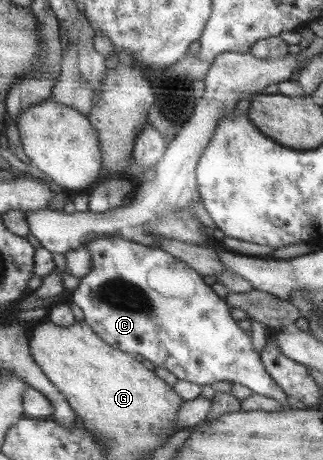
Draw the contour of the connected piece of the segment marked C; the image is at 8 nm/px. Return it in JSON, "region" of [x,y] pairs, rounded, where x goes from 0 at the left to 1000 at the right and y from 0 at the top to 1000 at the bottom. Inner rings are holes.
{"region":[[[313,513],[285,520],[285,524],[269,524],[260,537],[276,554],[282,554],[282,583],[276,583],[269,598],[260,598],[248,607],[245,620],[220,630],[220,654],[254,672],[260,700],[282,711],[307,737],[316,737],[331,750],[344,750],[344,754],[384,763],[409,774],[430,772],[430,776],[440,776],[449,789],[467,798],[486,796],[514,802],[523,811],[536,811],[551,826],[585,828],[585,833],[607,833],[610,837],[647,837],[659,833],[659,828],[690,826],[737,833],[740,837],[752,837],[752,841],[768,841],[780,852],[820,859],[820,863],[833,863],[833,867],[870,876],[876,889],[907,885],[904,874],[882,859],[870,839],[861,839],[817,804],[802,772],[789,767],[789,754],[783,754],[774,728],[737,711],[734,698],[718,693],[712,685],[709,663],[653,628],[650,620],[632,615],[628,600],[598,589],[576,572],[567,572],[567,567],[536,559],[523,550],[511,550],[511,546],[498,541],[390,524],[390,520],[372,515]]]}

